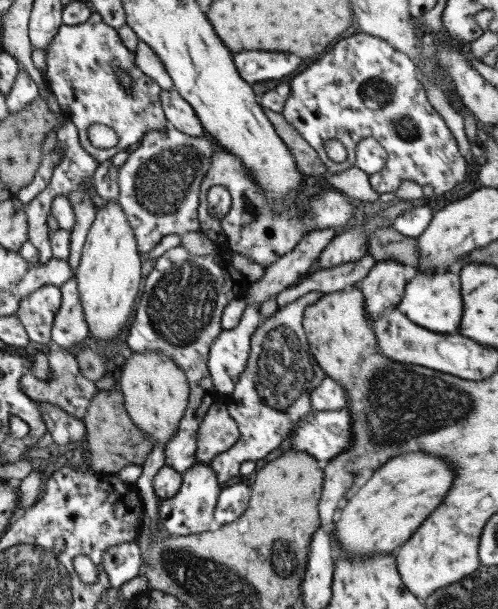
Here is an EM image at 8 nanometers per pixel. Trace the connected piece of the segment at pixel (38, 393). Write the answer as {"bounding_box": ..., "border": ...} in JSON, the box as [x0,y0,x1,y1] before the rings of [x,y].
{"bounding_box":[18,340,98,420],"border":[[[52,340],[48,342],[48,353],[46,355],[47,365],[53,376],[52,379],[48,382],[44,382],[34,378],[32,374],[22,375],[20,381],[18,381],[20,390],[22,390],[30,400],[34,400],[34,402],[48,401],[50,404],[56,405],[58,408],[64,410],[66,414],[70,414],[70,416],[82,420],[86,414],[86,407],[90,402],[90,398],[98,391],[94,386],[94,381],[86,379],[86,377],[80,373],[74,356],[72,356],[69,351],[62,350],[60,346],[56,346]]]}

